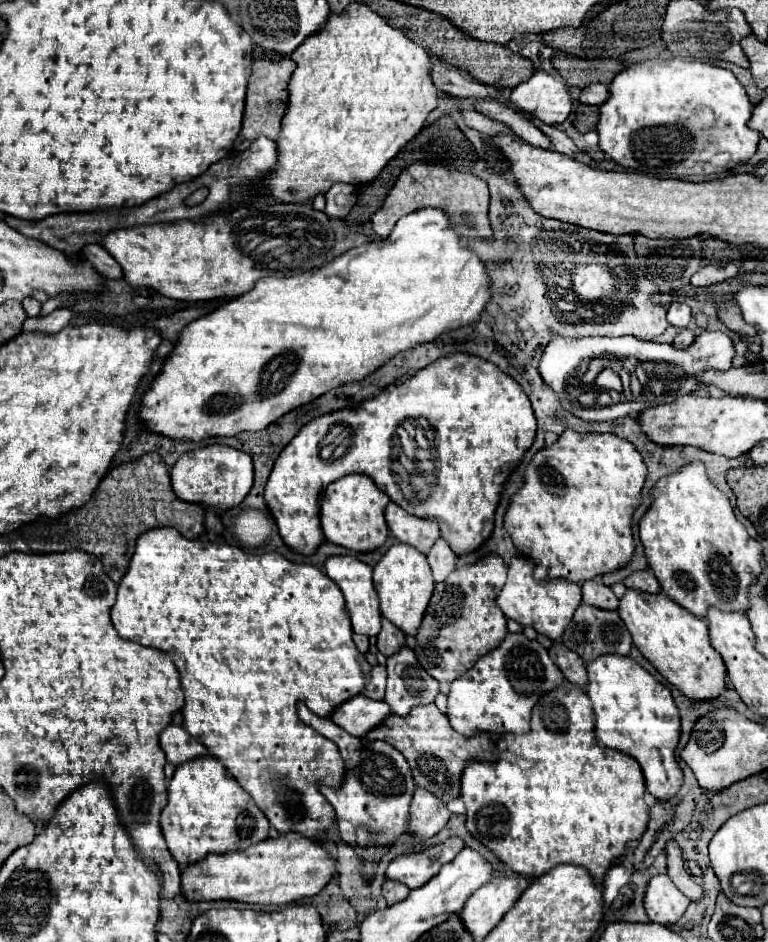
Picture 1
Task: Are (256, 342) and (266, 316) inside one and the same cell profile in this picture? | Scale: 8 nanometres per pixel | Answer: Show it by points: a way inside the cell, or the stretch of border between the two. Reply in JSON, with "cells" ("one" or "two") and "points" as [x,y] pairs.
{"cells":"one","points":[[249,335]]}

